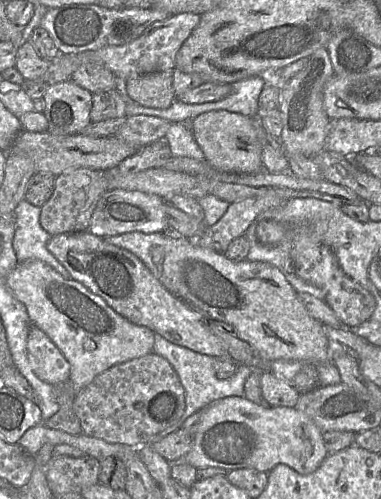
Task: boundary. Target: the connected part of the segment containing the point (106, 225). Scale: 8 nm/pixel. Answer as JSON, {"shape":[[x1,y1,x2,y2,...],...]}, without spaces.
{"shape":[[108,189,96,204,88,230,99,237,109,237,127,232,164,233,169,229,165,213,166,202,160,196,140,191]]}

